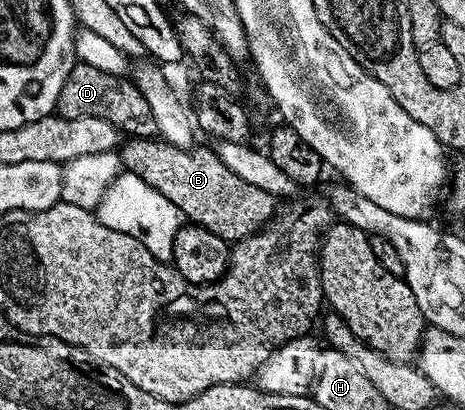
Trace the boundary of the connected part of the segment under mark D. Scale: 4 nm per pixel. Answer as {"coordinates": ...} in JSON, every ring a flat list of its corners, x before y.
{"coordinates":[[76,62,69,77,65,77,65,85,61,85,61,93,55,102,55,111,66,119,101,117,127,137,150,139,158,136,156,118,149,109,149,102,145,101,145,97,130,78,120,78,113,73,101,72,100,69,83,62]]}

